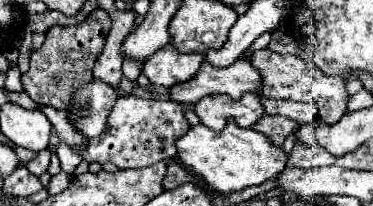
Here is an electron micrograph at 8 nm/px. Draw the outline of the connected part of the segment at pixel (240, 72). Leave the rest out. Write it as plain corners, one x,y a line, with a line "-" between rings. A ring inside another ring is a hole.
237,59
227,69
215,69
209,63
203,63
193,79
171,87
171,99
177,103
197,103
201,97
219,93
241,99
243,93
259,93
261,87
261,73
251,65
249,59

